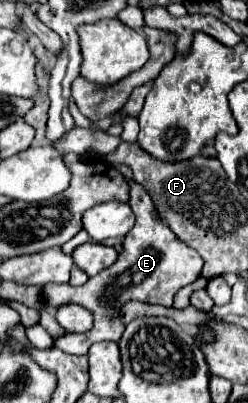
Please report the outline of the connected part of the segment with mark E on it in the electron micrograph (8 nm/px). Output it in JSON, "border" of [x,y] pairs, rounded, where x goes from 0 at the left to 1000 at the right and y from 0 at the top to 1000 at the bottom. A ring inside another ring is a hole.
{"border":[[[512,449],[512,454],[528,464],[520,509],[552,548],[544,548],[544,563],[512,578],[496,623],[480,628],[456,663],[431,663],[407,677],[359,687],[351,702],[319,712],[294,712],[278,702],[254,702],[254,707],[198,702],[173,712],[181,747],[206,762],[238,762],[254,752],[319,752],[351,762],[359,772],[375,772],[383,806],[367,816],[367,856],[391,846],[472,846],[488,836],[504,811],[456,787],[472,782],[496,752],[552,742],[552,747],[641,752],[665,762],[690,762],[714,722],[778,702],[802,687],[810,663],[819,663],[810,633],[786,618],[754,613],[738,598],[722,598],[706,578],[625,533],[625,514],[609,504],[609,489],[593,484],[593,469],[544,449]]]}

